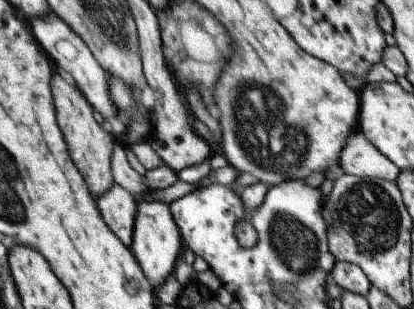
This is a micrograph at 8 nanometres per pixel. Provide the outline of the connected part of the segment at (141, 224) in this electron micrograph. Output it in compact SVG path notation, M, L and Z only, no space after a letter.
M147 188L143 197L136 203L135 215L133 218L132 236L129 248L134 258L137 260L145 279L149 281L152 288L155 289L160 283L163 283L165 277L173 274L175 269L175 259L179 255L182 239L178 227L173 221L170 204L151 199L148 195L154 190Z

